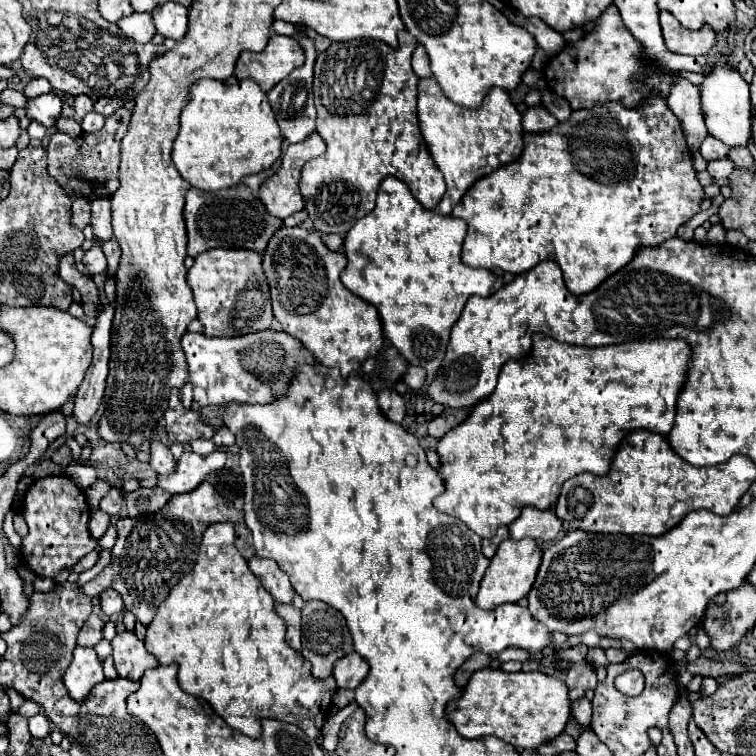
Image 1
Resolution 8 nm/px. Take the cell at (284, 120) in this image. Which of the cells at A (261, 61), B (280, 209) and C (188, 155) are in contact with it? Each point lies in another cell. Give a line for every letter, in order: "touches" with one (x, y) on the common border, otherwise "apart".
A: touches (294, 68)
B: touches (302, 140)
C: touches (274, 115)

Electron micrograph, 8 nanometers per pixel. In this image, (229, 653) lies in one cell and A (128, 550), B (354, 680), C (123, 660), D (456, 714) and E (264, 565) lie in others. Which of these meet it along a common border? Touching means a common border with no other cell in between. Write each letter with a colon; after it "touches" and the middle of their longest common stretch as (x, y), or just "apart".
A: touches (197, 557)
B: touches (335, 681)
C: touches (150, 653)
D: apart
E: touches (260, 582)

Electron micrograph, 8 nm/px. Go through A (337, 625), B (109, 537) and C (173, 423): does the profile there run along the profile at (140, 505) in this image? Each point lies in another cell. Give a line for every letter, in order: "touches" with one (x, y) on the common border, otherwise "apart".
A: apart
B: apart
C: apart

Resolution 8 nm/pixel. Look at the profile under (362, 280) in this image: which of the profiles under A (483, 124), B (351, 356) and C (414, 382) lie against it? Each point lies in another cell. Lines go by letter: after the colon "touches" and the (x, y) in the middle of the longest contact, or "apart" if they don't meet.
A: touches (441, 213)
B: touches (362, 298)
C: touches (419, 366)

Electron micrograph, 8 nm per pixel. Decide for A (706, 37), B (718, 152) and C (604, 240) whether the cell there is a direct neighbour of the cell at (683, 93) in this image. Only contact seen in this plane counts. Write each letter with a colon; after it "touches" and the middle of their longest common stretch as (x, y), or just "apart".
A: apart
B: touches (702, 142)
C: touches (679, 124)

